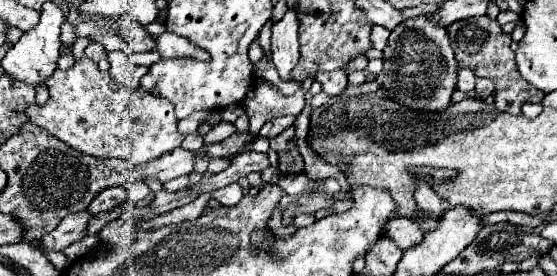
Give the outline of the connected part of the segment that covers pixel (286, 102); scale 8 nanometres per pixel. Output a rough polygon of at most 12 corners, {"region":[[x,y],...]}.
{"region":[[256,78],[256,92],[240,102],[256,136],[268,118],[298,116],[314,80],[284,96]]}

